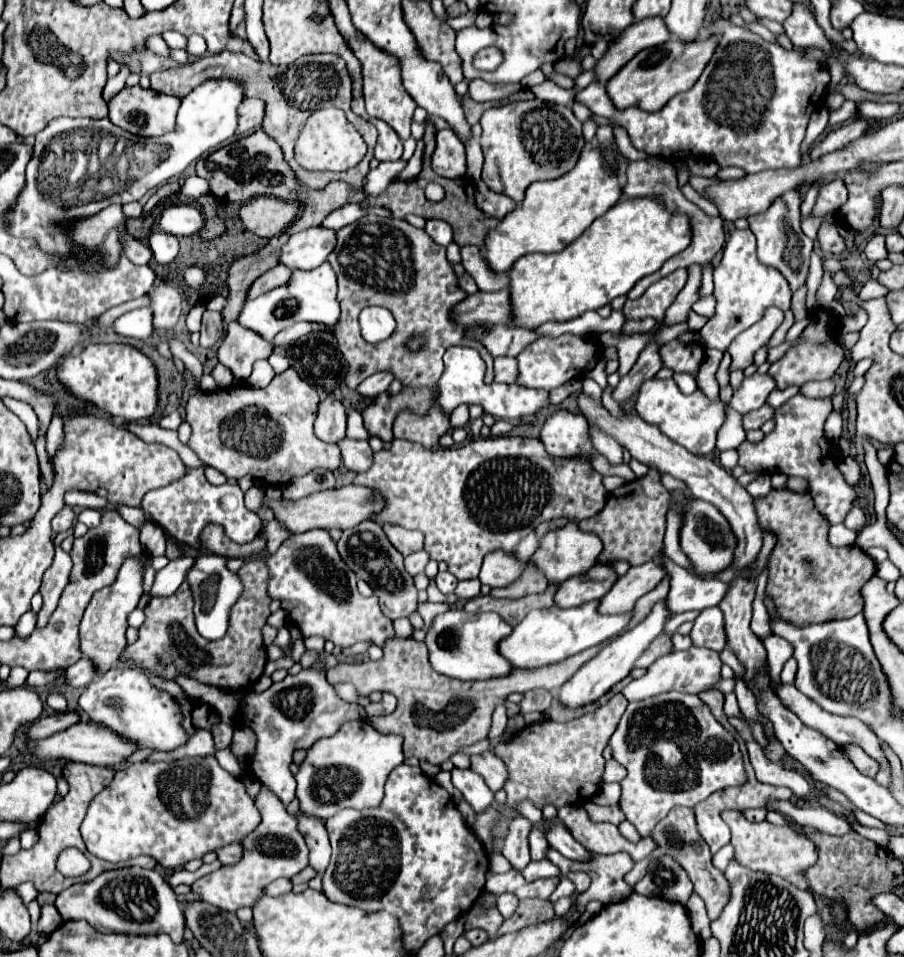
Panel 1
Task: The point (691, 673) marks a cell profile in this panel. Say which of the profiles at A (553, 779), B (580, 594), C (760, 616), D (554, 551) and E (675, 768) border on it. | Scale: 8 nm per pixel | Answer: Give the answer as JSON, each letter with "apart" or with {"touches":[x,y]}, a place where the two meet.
{"A":{"touches":[624,697]},"B":"apart","C":"apart","D":"apart","E":{"touches":[664,692]}}

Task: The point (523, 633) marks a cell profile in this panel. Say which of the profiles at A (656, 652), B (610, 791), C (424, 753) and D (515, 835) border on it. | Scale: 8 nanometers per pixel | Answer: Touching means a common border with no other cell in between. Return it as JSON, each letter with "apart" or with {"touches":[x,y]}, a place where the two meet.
{"A":"apart","B":"apart","C":{"touches":[558,661]},"D":"apart"}

